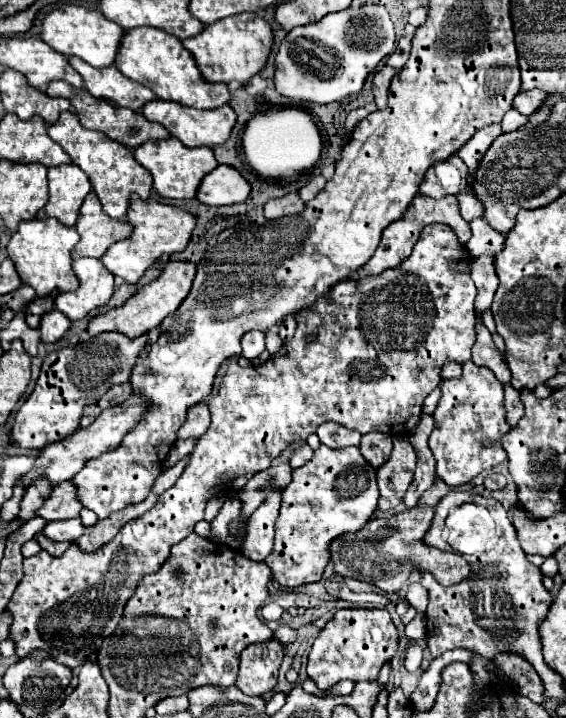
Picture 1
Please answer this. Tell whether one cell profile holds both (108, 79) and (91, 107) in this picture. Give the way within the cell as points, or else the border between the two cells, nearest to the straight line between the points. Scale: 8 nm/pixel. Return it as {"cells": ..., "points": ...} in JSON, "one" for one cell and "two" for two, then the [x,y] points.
{"cells":"two","points":[[85,88],[94,97],[97,97],[98,99],[103,99],[112,102],[112,105],[118,107],[125,107],[131,109],[132,111],[141,112]]}

